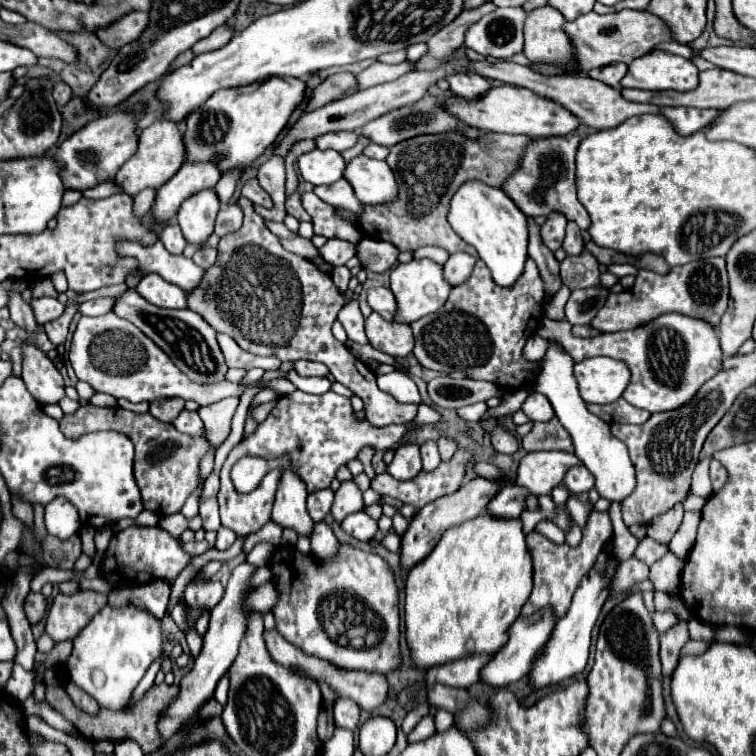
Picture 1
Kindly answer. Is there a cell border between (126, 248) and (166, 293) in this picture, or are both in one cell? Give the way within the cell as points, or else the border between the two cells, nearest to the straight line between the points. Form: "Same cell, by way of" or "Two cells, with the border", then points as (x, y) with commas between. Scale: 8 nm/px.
Two cells, with the border (135, 288), (143, 274), (157, 273), (166, 281), (181, 287), (187, 294)

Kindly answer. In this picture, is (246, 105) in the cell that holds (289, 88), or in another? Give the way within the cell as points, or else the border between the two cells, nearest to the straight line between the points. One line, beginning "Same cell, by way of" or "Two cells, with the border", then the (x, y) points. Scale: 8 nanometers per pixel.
Same cell, by way of (268, 95)

